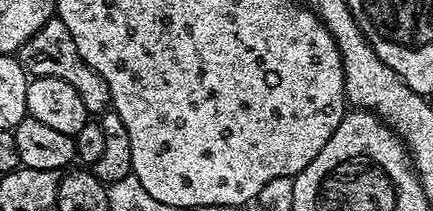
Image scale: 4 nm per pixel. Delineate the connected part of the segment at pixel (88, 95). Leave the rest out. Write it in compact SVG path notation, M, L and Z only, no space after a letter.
M53 16L30 40L26 40L18 51L21 66L24 67L25 74L32 78L42 76L54 76L58 80L66 80L66 84L71 84L78 96L82 96L82 104L86 104L89 115L99 116L109 109L112 105L110 88L86 60L82 60L82 52L78 52L78 44L74 44L74 36L70 36L70 28L62 24L59 16Z

